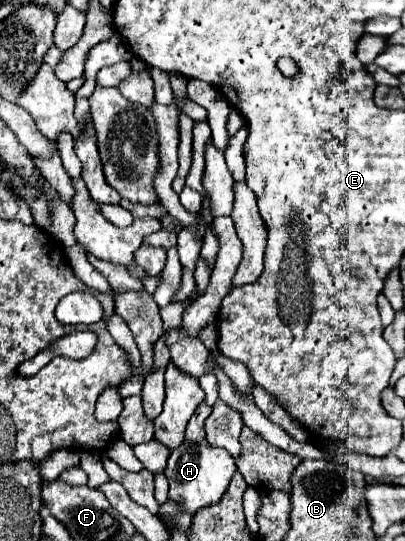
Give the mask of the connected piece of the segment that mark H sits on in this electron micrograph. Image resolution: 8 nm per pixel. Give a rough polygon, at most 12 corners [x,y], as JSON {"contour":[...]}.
{"contour":[[223,448],[169,454],[167,498],[193,516],[221,500],[235,470]]}

